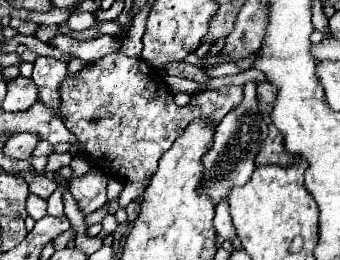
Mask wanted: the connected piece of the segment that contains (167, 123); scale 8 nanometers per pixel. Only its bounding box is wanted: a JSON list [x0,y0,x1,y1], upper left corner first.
[61,52,243,182]

